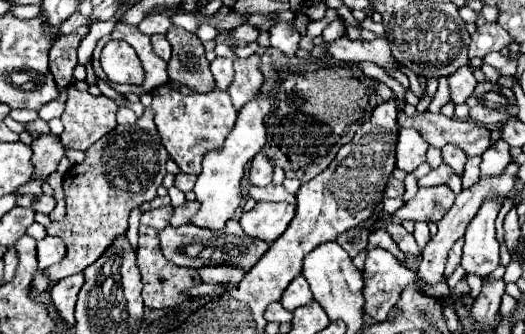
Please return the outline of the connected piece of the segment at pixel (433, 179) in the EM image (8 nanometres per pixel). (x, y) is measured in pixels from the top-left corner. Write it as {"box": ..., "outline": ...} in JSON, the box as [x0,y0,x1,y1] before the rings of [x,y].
{"box":[418,165,462,193],"outline":[[[440,165],[436,169],[432,169],[426,177],[418,179],[418,187],[432,187],[432,185],[448,185],[454,193],[462,191],[462,181],[458,175],[454,175],[454,171],[448,165]]]}

